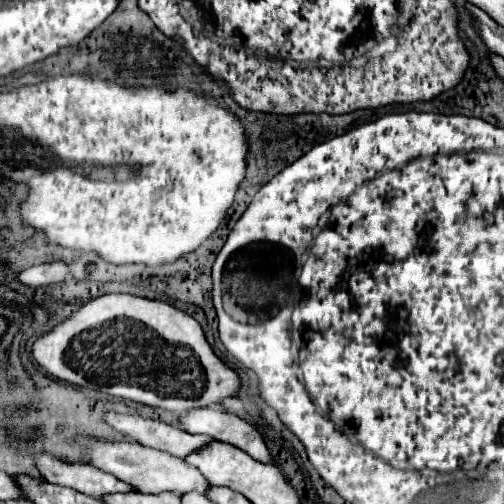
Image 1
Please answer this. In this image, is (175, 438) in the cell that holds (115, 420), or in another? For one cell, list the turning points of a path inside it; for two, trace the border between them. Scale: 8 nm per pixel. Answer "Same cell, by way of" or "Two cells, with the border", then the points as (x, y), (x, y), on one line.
Same cell, by way of (144, 434)

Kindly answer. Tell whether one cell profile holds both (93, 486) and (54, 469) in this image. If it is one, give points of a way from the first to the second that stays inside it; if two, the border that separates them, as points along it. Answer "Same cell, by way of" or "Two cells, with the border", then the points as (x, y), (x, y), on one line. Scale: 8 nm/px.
Same cell, by way of (74, 477)

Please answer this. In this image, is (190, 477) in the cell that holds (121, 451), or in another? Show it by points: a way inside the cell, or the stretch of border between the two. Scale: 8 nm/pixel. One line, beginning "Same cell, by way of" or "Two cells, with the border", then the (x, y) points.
Same cell, by way of (156, 463)

